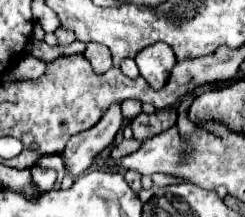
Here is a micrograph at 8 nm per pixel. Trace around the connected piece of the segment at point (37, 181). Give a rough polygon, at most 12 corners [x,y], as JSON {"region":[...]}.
{"region":[[32,166],[32,186],[40,194],[52,190],[56,170]]}

